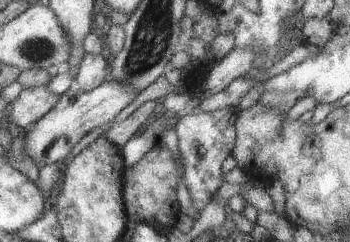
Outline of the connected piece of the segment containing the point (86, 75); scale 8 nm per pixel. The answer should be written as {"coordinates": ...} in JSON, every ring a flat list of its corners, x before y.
{"coordinates":[[83,53,72,88,88,92,109,78,108,63,102,54]]}

